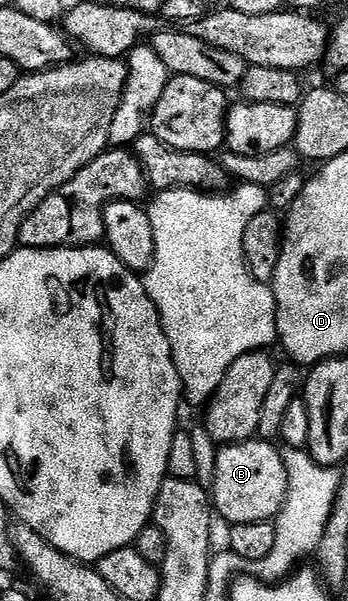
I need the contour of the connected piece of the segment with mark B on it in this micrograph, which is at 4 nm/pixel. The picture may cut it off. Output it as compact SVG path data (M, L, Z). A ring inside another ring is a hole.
M259 438L244 440L241 444L225 444L217 451L210 483L211 507L215 515L228 520L229 525L275 521L288 489L281 449L275 443Z

